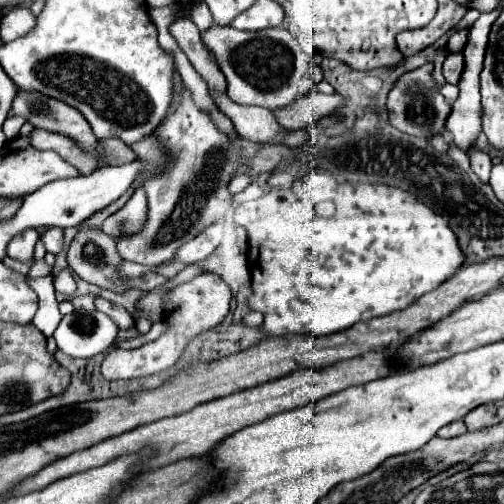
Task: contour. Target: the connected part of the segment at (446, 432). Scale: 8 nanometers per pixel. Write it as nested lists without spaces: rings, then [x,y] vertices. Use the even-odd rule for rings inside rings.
[[[454,421],[454,423],[450,423],[450,425],[446,425],[446,427],[442,427],[442,429],[438,431],[438,435],[444,437],[444,439],[458,437],[458,435],[462,435],[462,433],[466,433],[466,425],[464,425],[464,421]]]

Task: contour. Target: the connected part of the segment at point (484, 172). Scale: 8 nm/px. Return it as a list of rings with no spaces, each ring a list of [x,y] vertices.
[[[474,145],[474,147],[470,147],[468,157],[470,157],[470,167],[472,167],[472,171],[474,171],[484,183],[488,183],[488,179],[490,179],[490,167],[492,167],[490,155],[484,153],[484,151],[480,151],[480,149]]]

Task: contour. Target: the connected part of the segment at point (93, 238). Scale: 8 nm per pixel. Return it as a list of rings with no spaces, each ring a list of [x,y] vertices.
[[[82,225],[70,243],[66,259],[70,269],[80,279],[110,289],[114,293],[126,291],[124,279],[118,277],[116,271],[116,267],[122,261],[118,257],[116,243],[102,229]]]

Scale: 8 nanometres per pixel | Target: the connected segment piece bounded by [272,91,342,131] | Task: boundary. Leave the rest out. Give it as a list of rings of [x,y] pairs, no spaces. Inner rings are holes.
[[[310,91],[302,97],[298,97],[290,107],[284,107],[280,111],[272,111],[278,125],[292,131],[292,129],[306,129],[308,125],[316,123],[322,115],[332,113],[336,107],[340,107],[342,97],[340,95],[322,95],[316,91]]]

